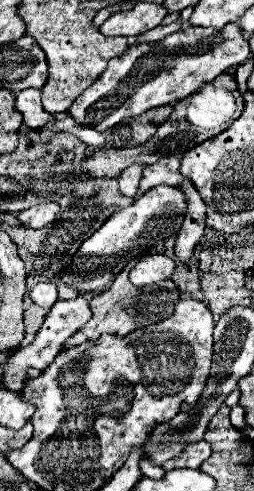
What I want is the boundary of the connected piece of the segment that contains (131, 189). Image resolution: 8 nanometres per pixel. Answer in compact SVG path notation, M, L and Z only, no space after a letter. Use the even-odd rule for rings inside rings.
M126 168L120 178L118 178L118 188L124 196L128 198L134 198L138 194L138 182L140 182L140 176L142 176L142 168Z

